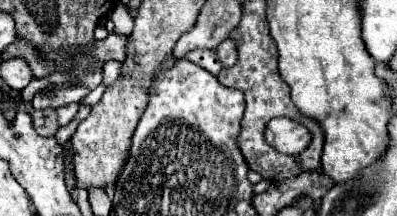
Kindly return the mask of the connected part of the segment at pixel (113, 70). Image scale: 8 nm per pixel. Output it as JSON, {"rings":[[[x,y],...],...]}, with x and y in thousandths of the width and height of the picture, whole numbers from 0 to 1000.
{"rings":[[[267,282],[257,310],[257,384],[267,394],[267,412],[277,394],[287,394],[287,375],[297,375],[297,347],[307,329],[307,292],[297,282]]]}

